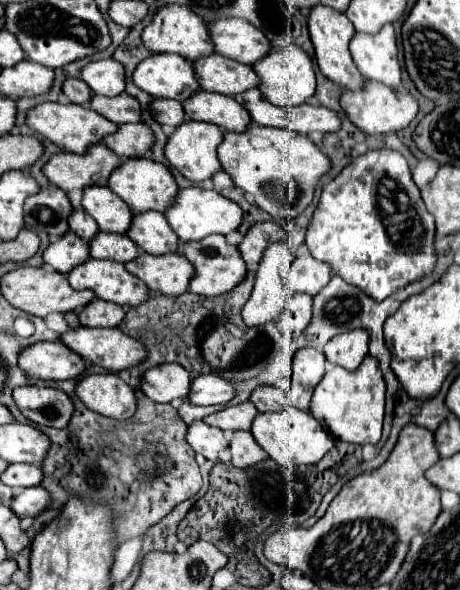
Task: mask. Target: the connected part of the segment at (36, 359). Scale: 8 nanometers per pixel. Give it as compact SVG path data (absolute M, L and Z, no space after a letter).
M43 340L21 350L19 368L39 380L69 380L85 370L85 362L59 340Z

